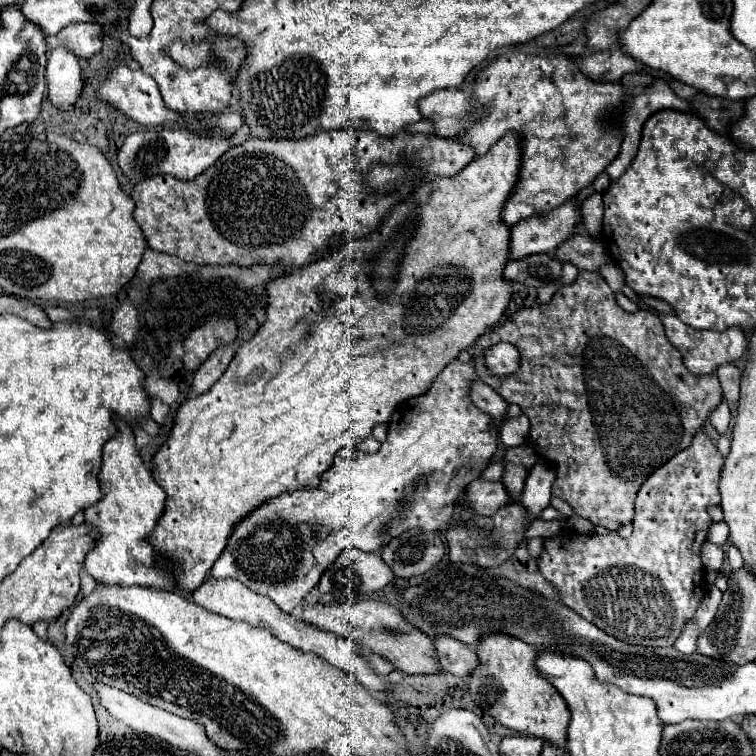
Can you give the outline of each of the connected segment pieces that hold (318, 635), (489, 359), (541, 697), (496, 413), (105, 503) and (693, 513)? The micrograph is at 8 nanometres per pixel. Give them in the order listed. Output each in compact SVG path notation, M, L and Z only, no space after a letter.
M207 577L207 581L201 583L201 587L197 587L195 591L183 591L183 597L193 601L195 605L207 609L207 611L213 611L217 615L223 615L223 617L229 617L229 619L235 619L235 621L245 621L253 627L261 627L261 629L267 629L269 633L273 633L277 639L301 649L301 651L307 651L307 653L315 653L319 655L321 659L329 661L331 665L343 669L347 675L351 675L353 679L357 679L359 683L363 683L369 691L383 691L389 687L387 681L383 681L381 677L377 677L373 673L373 669L369 667L369 663L357 653L355 649L355 643L353 641L347 641L347 639L341 639L329 631L323 631L319 627L313 627L305 621L299 621L295 617L291 617L289 613L281 611L269 597L263 597L263 595L257 595L253 591L249 591L241 581L237 579L215 579L215 577Z
M497 343L483 353L485 365L491 375L495 377L505 377L505 375L515 375L521 365L521 355L515 345L511 343Z
M487 633L481 635L475 653L479 657L479 665L469 675L471 699L501 725L565 747L569 709L561 695L557 695L557 689L553 689L551 683L545 683L535 669L535 647L505 633Z
M477 381L471 387L471 399L477 407L481 407L481 411L493 415L497 421L507 419L507 407L509 403L505 399L501 399L501 395L497 395L497 391L493 391L487 383Z
M117 421L117 425L119 437L109 439L103 447L103 467L99 477L105 497L85 509L85 523L99 533L99 539L85 557L85 569L93 575L95 581L117 583L123 587L143 585L165 591L181 591L179 587L175 587L177 577L173 575L177 575L177 571L169 571L175 569L175 565L163 559L149 541L151 533L157 527L157 521L165 511L167 493L153 481L149 469L141 461L135 449L133 431L121 421Z
M699 429L691 441L691 445L685 451L679 451L675 457L671 457L663 467L659 467L639 489L637 493L637 501L635 501L635 519L633 519L633 533L631 537L623 539L617 535L559 535L553 539L545 541L545 551L539 557L539 571L543 573L543 577L547 581L551 581L557 589L559 589L559 597L561 601L573 609L575 613L579 613L583 619L591 621L593 625L597 625L601 631L605 631L607 635L613 635L617 639L621 639L623 643L631 643L631 645L643 645L643 647L671 647L675 643L675 639L679 637L683 625L687 619L691 619L695 615L695 609L699 607L703 595L705 595L705 579L703 579L703 563L701 563L701 545L707 537L707 529L711 525L711 517L707 513L707 507L711 505L719 505L719 473L721 473L721 463L723 463L723 455L719 453L719 449L715 447L713 439Z

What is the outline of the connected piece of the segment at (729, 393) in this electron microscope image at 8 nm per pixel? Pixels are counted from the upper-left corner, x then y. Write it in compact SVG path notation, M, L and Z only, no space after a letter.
M723 363L717 367L717 377L721 381L723 397L729 403L739 401L739 381L741 381L741 371L735 363Z

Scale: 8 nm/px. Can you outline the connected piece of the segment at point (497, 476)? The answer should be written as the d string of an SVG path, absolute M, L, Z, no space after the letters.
M491 461L483 471L481 471L481 479L485 481L501 481L505 471L505 463L503 461Z

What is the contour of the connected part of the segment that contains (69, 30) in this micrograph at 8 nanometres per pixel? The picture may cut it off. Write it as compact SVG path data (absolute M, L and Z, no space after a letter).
M73 23L65 27L65 31L53 37L47 37L49 49L67 45L81 59L89 59L95 53L99 53L103 47L103 41L105 41L105 29L97 23Z

